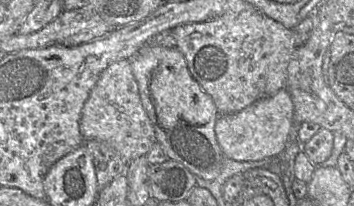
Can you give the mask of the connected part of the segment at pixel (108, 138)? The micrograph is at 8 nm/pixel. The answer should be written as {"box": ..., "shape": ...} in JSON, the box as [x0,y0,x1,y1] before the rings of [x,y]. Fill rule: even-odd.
{"box":[80,59,156,163],"shape":[[[130,59],[116,61],[102,72],[81,111],[80,131],[84,141],[95,139],[109,143],[128,163],[146,156],[156,143],[156,134],[143,108]]]}

